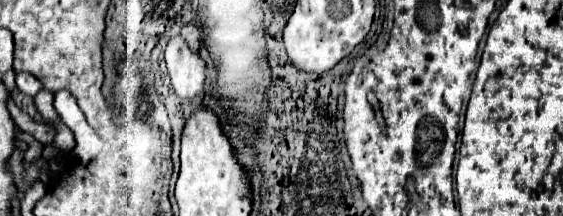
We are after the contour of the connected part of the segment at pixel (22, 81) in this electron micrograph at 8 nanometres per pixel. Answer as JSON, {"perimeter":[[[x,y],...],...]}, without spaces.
{"perimeter":[[[19,72],[19,74],[17,74],[17,88],[19,88],[23,94],[35,96],[43,86],[41,86],[41,82],[39,82],[35,76],[25,74],[25,72]]]}

